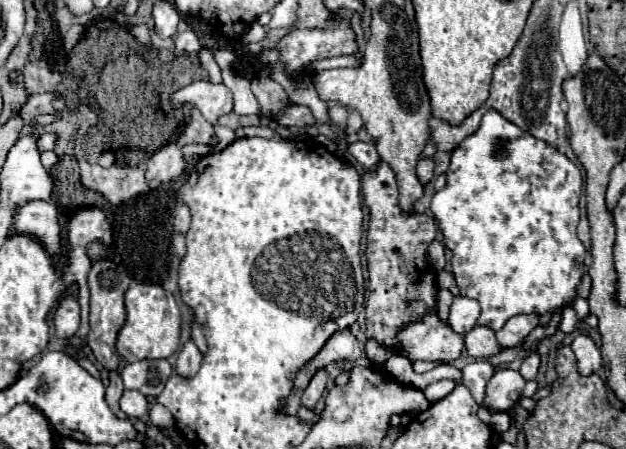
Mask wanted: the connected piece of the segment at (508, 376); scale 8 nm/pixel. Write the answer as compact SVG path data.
M499 369L487 383L483 407L489 411L509 411L521 399L525 379L519 371Z

